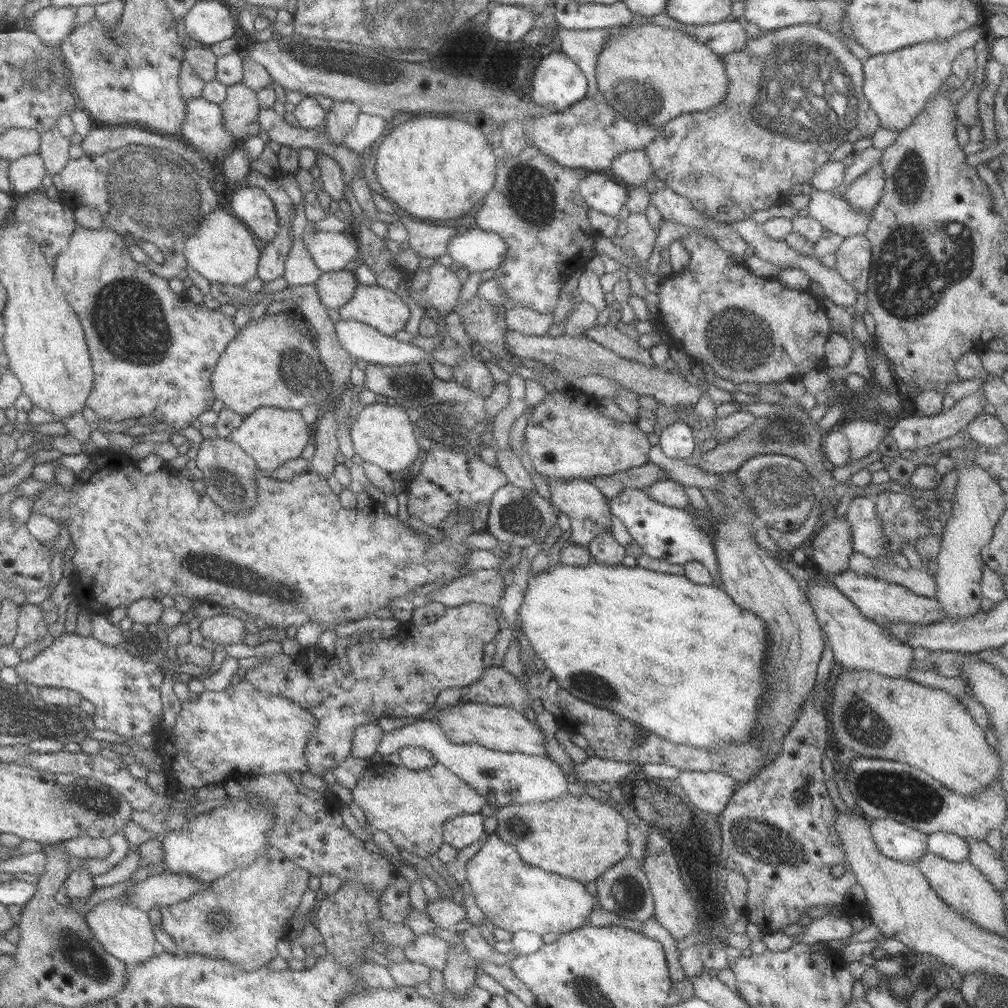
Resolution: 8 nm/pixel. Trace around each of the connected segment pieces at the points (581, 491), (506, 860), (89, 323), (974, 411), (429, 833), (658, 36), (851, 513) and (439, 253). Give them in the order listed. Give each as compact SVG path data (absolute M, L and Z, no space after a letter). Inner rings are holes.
M572 478L568 481L548 480L548 490L550 491L551 500L557 506L558 510L564 512L570 518L570 529L566 534L568 542L577 543L582 547L597 536L601 531L610 531L611 513L607 511L607 498L593 486L588 480L582 478Z
M493 832L483 840L478 851L465 864L465 876L465 879L470 884L475 904L484 914L484 918L490 920L491 924L498 929L511 933L525 930L541 936L547 932L560 935L575 930L588 922L588 916L593 910L593 904L597 904L596 898L593 898L585 889L585 884L572 878L545 872L545 870L541 870L537 866L531 866L523 862L519 858L515 847L503 842Z
M76 224L69 242L56 254L55 283L82 326L93 371L93 384L85 404L97 419L120 423L125 419L150 416L175 431L189 427L199 414L211 410L215 400L210 387L213 372L222 350L235 338L238 329L233 319L218 309L193 304L188 298L173 293L165 278L148 271L143 264L131 259L125 238L113 229L87 229Z
M980 387L975 393L964 396L958 401L954 401L954 405L947 410L940 411L935 415L921 415L909 416L904 414L889 430L891 438L895 441L895 445L898 449L905 449L910 451L920 451L923 448L928 447L930 444L935 444L943 438L951 438L959 430L965 428L977 414L983 413L983 407L981 402L984 400L984 394Z
M389 762L370 763L363 776L350 790L352 802L365 816L372 830L385 832L391 842L413 856L427 859L444 843L442 823L457 815L477 815L481 806L498 807L467 786L443 764L436 763L424 770L408 770Z
M627 24L619 27L620 29L606 40L608 43L605 43L600 48L600 51L597 53L596 62L596 83L598 92L612 105L619 116L626 118L629 122L634 122L635 125L655 127L655 129L657 129L657 127L661 128L665 125L669 119L675 118L683 113L703 111L709 107L715 106L717 102L726 95L726 74L721 59L706 44L699 42L689 34L685 34L683 30L676 31L655 24L635 25L635 28L631 28L631 26Z
M856 496L851 499L844 516L850 526L855 552L871 558L888 554L882 533L882 518L872 497Z
M404 213L400 214L397 224L401 224L408 232L408 249L417 253L425 263L436 259L445 260L448 240L451 240L460 228L423 224L423 222L409 220L409 216Z

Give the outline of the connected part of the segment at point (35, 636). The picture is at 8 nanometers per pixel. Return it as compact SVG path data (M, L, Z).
M23 603L18 606L18 619L16 620L17 630L11 646L17 653L26 645L38 642L46 634L48 634L48 625L41 616L39 606Z

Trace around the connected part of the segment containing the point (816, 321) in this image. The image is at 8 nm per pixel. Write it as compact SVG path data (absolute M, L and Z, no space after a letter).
M691 231L683 239L677 239L681 242L686 252L689 254L690 259L688 264L681 270L677 271L677 276L673 278L667 278L663 284L659 286L658 297L658 309L655 310L655 317L661 318L665 326L662 328L662 332L667 332L667 336L663 337L667 340L669 347L675 347L677 349L684 350L685 354L689 358L697 359L701 361L705 368L711 367L716 376L725 380L730 380L732 383L751 382L751 384L759 383L773 383L780 380L792 380L800 378L805 372L809 372L811 369L820 370L824 363L823 357L823 344L827 342L830 333L832 332L830 322L826 318L825 311L820 306L819 299L808 292L807 290L795 290L789 289L781 285L777 278L764 278L755 276L744 265L737 265L733 260L715 241L701 237L698 233Z

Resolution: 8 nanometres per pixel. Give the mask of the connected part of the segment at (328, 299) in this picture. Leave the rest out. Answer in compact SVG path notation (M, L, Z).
M348 270L322 272L314 286L320 303L337 310L353 297L357 280Z

